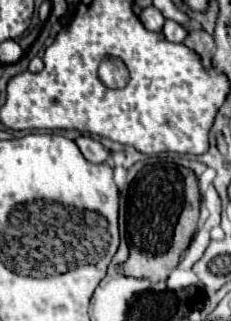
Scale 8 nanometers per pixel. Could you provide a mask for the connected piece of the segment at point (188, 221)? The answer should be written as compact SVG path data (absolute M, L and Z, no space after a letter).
M155 163L145 165L129 185L125 199L125 239L129 245L129 259L123 263L123 275L167 281L167 275L177 267L181 253L189 247L199 219L199 183L191 169L175 163Z

